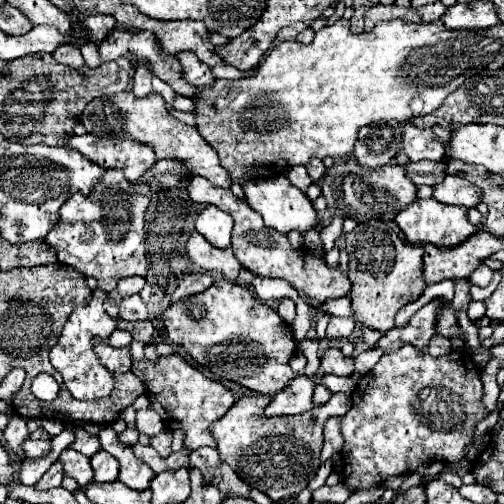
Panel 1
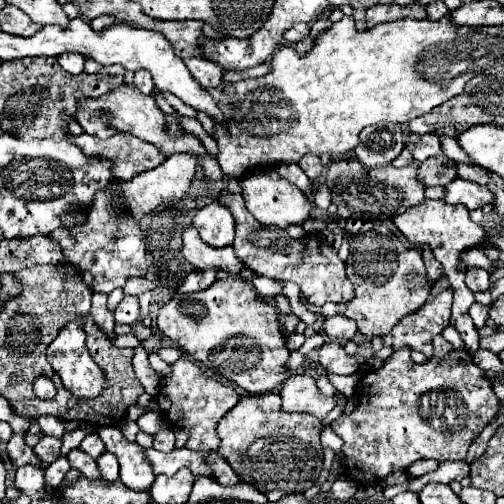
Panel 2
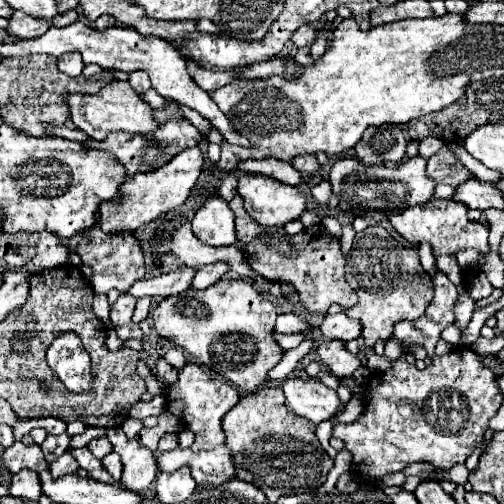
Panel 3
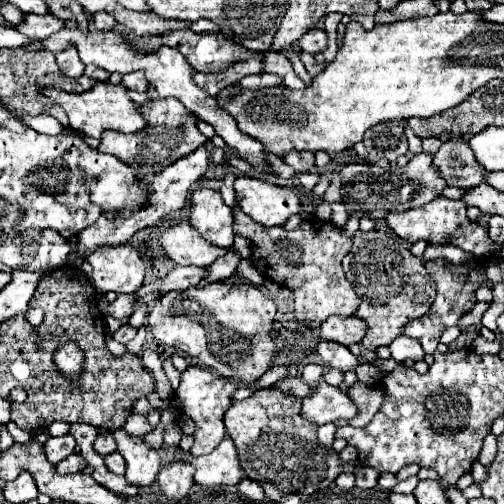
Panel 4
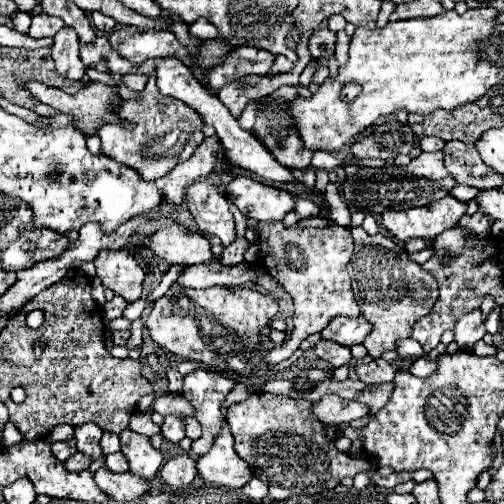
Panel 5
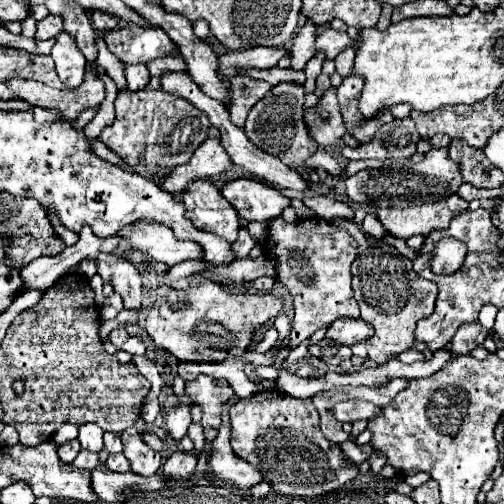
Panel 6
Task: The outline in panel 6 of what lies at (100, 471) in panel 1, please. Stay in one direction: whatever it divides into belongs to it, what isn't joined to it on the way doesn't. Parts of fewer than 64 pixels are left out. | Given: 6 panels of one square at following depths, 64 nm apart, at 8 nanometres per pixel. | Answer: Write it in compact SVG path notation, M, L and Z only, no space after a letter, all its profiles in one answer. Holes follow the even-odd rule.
M110 454L106 460L106 466L112 472L128 472L130 470L130 464L128 464L124 454Z

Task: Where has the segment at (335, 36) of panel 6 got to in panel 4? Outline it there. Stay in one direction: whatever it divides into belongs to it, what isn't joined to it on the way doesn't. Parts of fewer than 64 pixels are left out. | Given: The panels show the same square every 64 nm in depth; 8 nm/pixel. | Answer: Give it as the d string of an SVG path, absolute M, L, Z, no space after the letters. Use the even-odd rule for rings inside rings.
M310 28L308 32L302 34L298 44L300 44L300 50L304 52L310 52L310 54L320 52L326 48L326 32L320 28Z

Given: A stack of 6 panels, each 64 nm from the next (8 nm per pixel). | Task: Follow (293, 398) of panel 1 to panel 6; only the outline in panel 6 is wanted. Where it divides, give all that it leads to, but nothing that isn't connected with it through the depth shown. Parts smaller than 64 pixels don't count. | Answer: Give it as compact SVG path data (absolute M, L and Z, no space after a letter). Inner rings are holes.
M348 400L348 402L338 402L330 412L340 422L356 422L356 420L368 420L376 416L380 408L364 400Z

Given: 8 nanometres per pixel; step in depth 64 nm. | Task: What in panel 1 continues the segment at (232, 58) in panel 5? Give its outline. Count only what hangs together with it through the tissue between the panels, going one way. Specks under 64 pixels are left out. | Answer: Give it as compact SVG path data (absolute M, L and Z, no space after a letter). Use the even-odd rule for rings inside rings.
M178 52L176 58L178 58L180 66L182 66L182 78L188 84L192 84L196 88L212 84L214 76L210 72L210 66L206 66L204 62L200 62L192 52Z

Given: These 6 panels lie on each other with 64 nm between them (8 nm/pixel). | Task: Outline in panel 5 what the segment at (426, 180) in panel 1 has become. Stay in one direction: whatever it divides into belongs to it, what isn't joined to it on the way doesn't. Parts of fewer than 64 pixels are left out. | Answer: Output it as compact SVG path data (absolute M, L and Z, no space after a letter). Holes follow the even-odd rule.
M460 140L446 142L444 146L444 166L456 184L466 184L474 188L496 188L502 176L488 168L474 146Z

